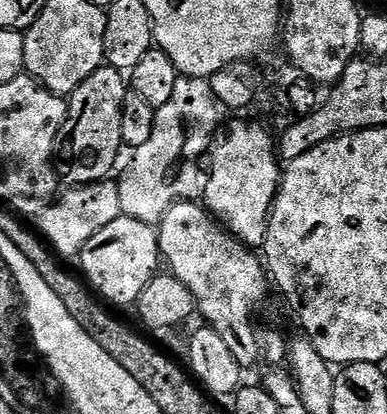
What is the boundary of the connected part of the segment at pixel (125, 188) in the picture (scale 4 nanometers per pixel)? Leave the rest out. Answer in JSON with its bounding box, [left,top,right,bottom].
[116,77,219,225]

